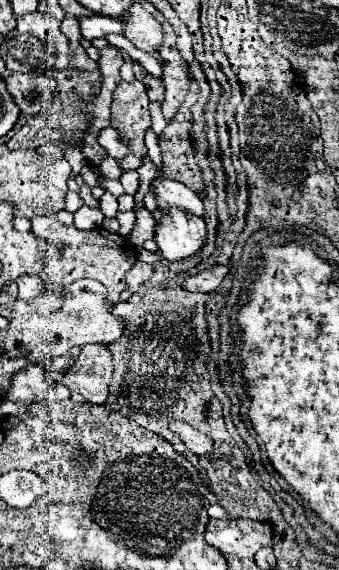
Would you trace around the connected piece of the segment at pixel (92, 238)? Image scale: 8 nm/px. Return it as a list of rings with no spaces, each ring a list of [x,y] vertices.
[[[57,215],[33,217],[31,219],[31,231],[37,233],[37,237],[47,239],[47,243],[49,243],[49,247],[43,255],[45,267],[39,273],[47,289],[65,287],[65,285],[71,285],[73,281],[79,281],[85,277],[101,281],[109,291],[109,299],[113,299],[113,301],[119,299],[119,295],[127,289],[125,273],[137,261],[137,251],[125,237],[121,237],[117,233],[109,233],[105,229],[67,227],[57,219]]]

